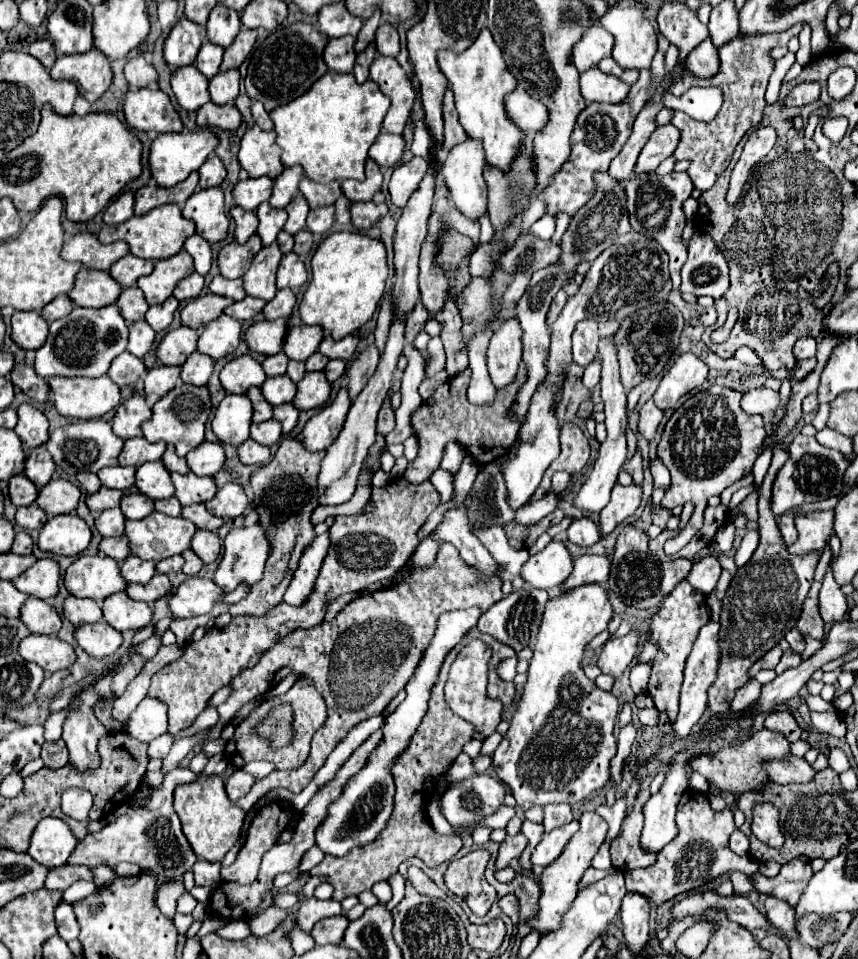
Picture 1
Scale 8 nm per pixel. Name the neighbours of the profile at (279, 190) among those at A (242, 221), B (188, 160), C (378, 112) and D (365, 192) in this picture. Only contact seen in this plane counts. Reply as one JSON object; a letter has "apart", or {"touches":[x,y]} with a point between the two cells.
{"A":"apart","B":"apart","C":{"touches":[299,165]},"D":"apart"}

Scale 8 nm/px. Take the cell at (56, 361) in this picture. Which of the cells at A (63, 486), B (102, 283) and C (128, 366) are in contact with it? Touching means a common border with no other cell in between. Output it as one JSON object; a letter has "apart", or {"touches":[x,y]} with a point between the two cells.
{"A":"apart","B":{"touches":[93,308]},"C":{"touches":[114,359]}}

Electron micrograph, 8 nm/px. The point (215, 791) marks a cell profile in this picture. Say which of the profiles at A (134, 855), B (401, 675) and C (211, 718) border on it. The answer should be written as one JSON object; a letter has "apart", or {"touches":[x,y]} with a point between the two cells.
{"A":{"touches":[179,818]},"B":{"touches":[241,807]},"C":"apart"}

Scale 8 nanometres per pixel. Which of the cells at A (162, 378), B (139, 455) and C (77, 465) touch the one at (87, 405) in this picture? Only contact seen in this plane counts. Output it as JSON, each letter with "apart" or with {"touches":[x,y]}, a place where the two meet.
{"A":"apart","B":"apart","C":{"touches":[86,419]}}

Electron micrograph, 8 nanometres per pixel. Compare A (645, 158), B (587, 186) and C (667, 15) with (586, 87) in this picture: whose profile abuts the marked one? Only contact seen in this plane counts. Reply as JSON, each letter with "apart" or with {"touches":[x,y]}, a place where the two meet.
{"A":"apart","B":{"touches":[611,102]},"C":"apart"}

